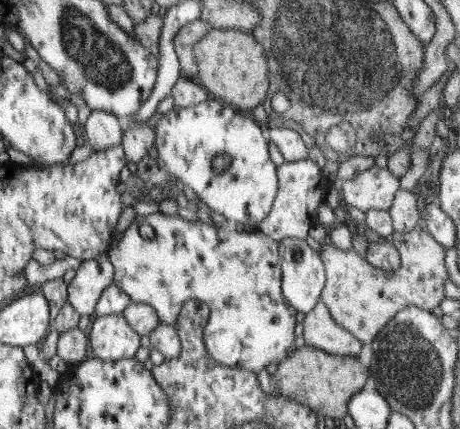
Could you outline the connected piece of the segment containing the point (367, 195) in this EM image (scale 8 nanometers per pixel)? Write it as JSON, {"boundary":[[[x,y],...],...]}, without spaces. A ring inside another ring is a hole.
{"boundary":[[[372,166],[371,168],[353,177],[340,182],[338,188],[341,193],[342,204],[344,206],[357,207],[363,212],[369,209],[388,210],[393,203],[395,194],[400,188],[400,178],[395,177],[388,168]]]}

